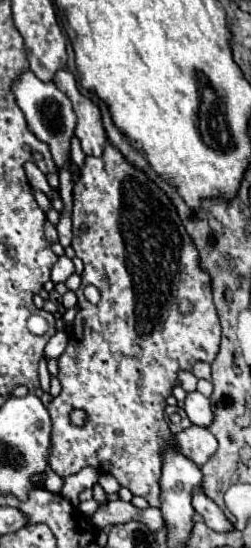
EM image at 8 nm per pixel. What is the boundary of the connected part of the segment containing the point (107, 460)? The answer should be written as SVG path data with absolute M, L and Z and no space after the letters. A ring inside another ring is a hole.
M110 142L100 158L84 158L84 168L74 186L72 234L72 248L84 262L84 272L82 284L76 290L78 312L68 346L58 358L62 392L48 404L52 418L50 468L64 478L92 466L112 474L120 486L158 508L162 504L162 490L158 490L162 458L158 458L158 450L162 450L162 438L176 438L164 420L166 398L172 394L172 388L180 386L180 370L192 372L194 362L212 362L220 350L220 322L210 294L210 274L198 266L198 250L194 250L194 242L190 242L190 234L186 234L186 228L164 190L160 190L146 172L136 168ZM82 224L88 226L88 232L80 232ZM88 284L94 284L100 290L102 298L98 304L86 300L84 288ZM180 300L190 300L194 310L182 314L178 310ZM72 410L86 412L84 426L72 424Z

